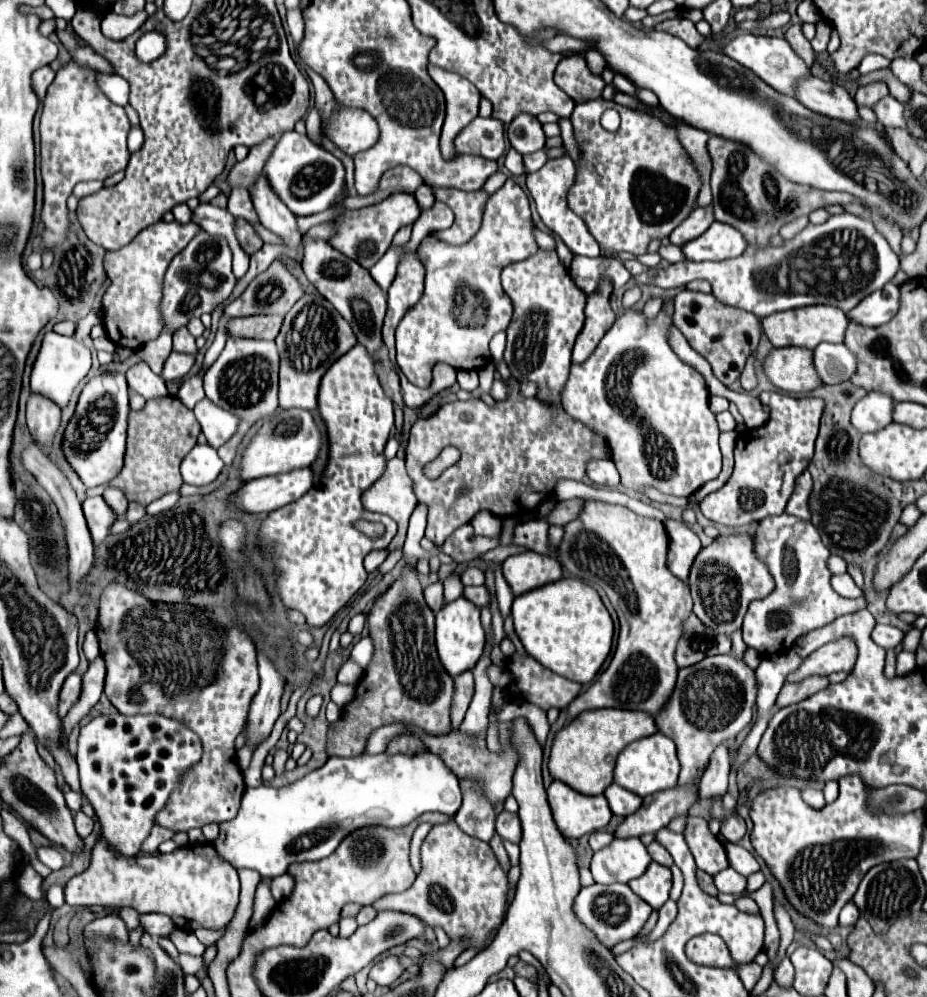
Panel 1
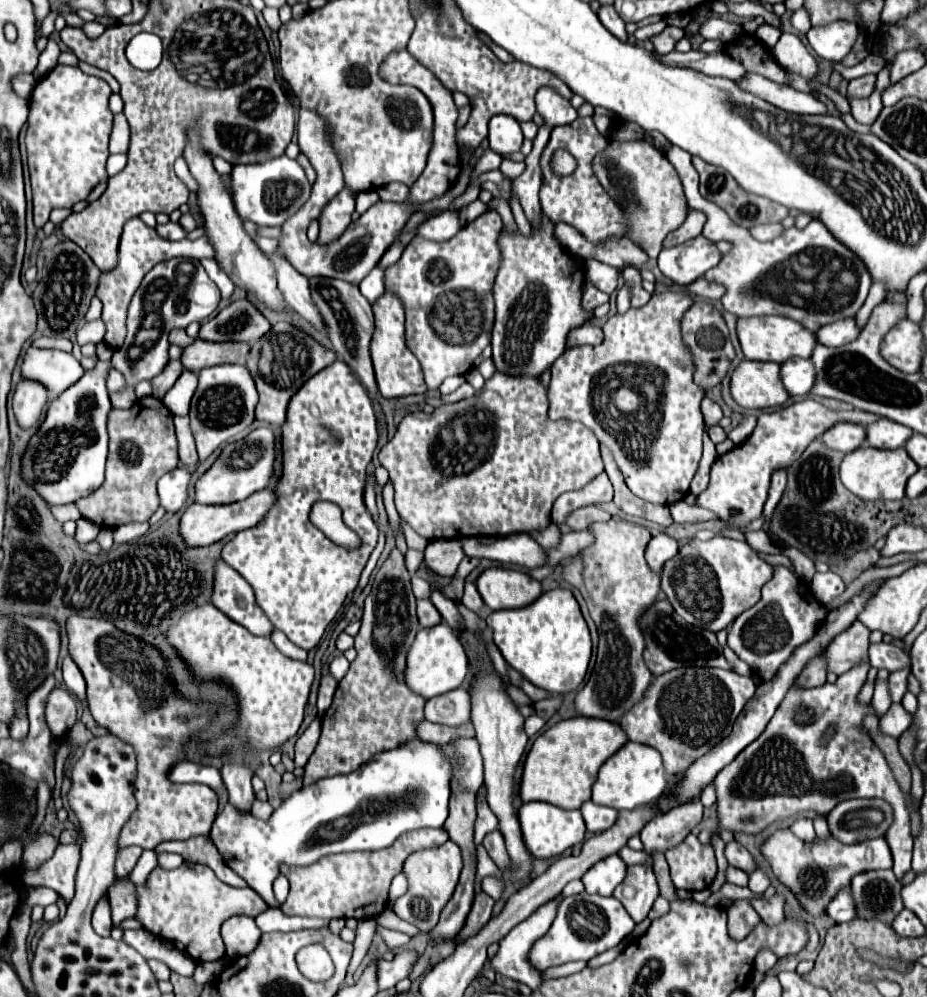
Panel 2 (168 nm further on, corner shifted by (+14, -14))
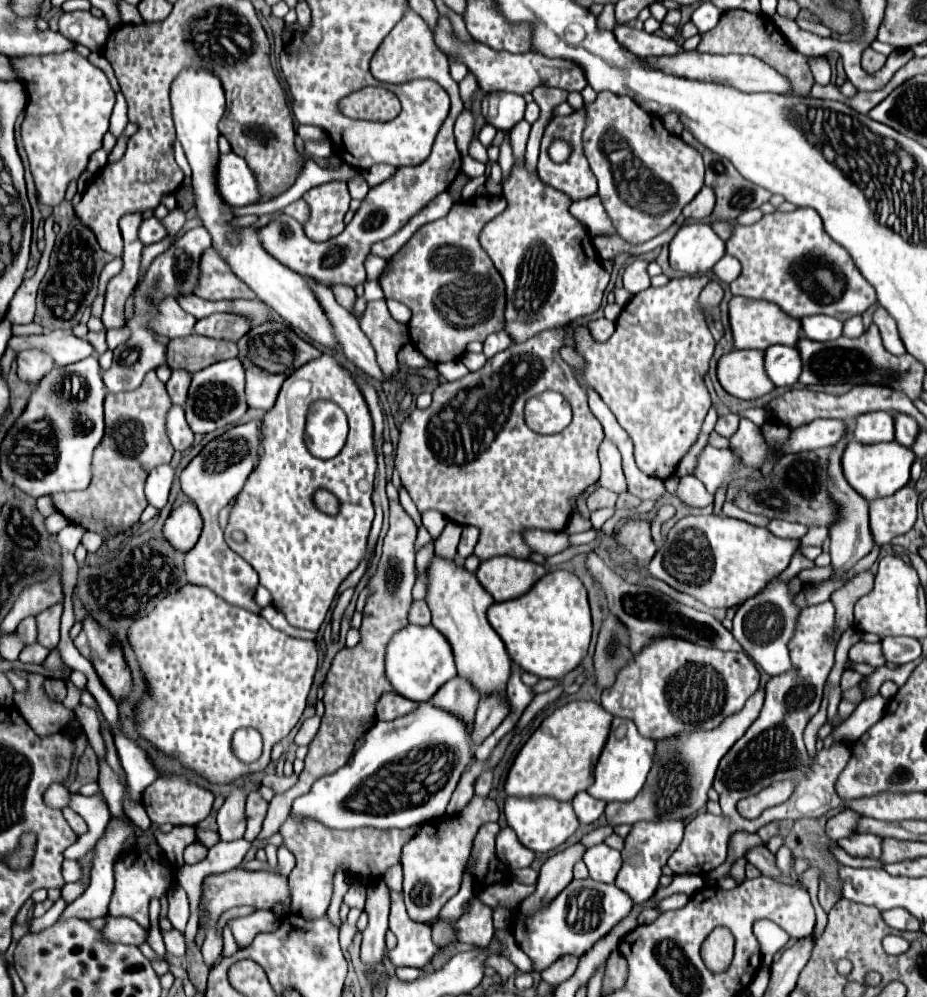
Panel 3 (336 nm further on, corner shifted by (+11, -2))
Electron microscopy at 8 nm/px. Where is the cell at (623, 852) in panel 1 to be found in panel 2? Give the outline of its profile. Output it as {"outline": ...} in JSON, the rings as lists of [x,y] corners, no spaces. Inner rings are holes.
{"outline":[[[615,853],[599,863],[595,863],[583,877],[583,885],[587,893],[597,893],[597,895],[611,895],[613,889],[623,883],[627,875],[627,865],[625,861]]]}

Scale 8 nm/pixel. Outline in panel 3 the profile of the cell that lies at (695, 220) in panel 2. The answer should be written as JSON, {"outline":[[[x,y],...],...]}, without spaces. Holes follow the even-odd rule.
{"outline":[[[702,187],[700,189],[700,193],[684,207],[684,217],[688,219],[688,217],[692,217],[692,219],[702,219],[702,217],[708,217],[710,213],[712,213],[712,209],[714,209],[714,191],[710,189],[710,187]]]}

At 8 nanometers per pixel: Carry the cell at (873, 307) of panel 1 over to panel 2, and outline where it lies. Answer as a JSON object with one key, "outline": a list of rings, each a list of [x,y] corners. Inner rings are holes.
{"outline":[[[845,317],[845,319],[839,319],[831,325],[821,327],[817,331],[817,341],[827,347],[841,347],[843,343],[857,339],[859,333],[861,333],[861,327],[857,325],[855,317]]]}

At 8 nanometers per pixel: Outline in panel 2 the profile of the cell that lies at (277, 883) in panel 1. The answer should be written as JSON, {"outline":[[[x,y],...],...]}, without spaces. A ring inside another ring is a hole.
{"outline":[[[279,875],[275,879],[275,883],[273,883],[273,893],[275,893],[275,899],[277,899],[279,905],[287,899],[287,891],[289,891],[289,883],[287,883],[287,879],[283,875]]]}

